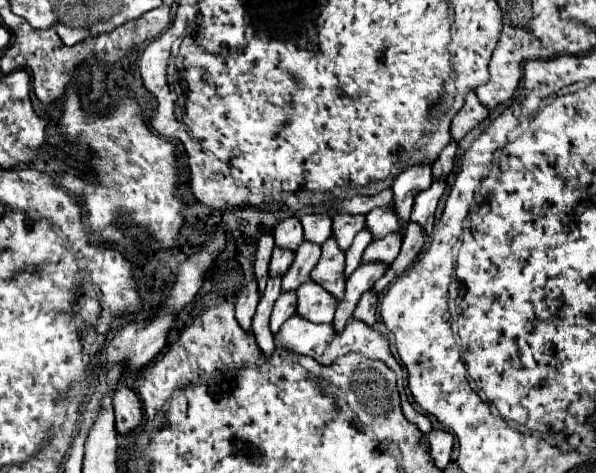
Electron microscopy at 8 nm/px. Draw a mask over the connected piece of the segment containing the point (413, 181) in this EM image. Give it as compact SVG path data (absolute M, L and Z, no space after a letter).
M410 166L394 180L392 208L396 210L398 218L402 220L402 228L398 230L400 234L404 234L404 230L408 226L414 198L422 190L428 190L432 184L432 172L430 170L432 170L432 166Z

